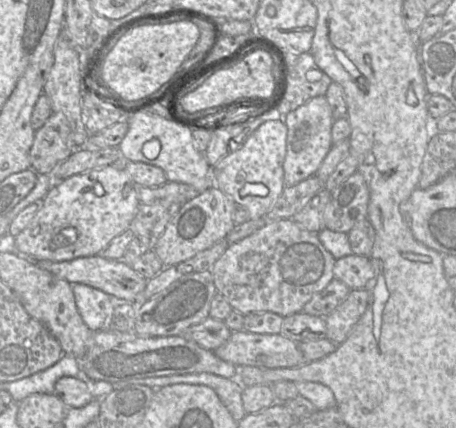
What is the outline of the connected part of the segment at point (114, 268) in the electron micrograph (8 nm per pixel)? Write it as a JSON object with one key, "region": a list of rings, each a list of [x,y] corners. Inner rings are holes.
{"region":[[[18,252],[18,256],[41,269],[44,269],[51,274],[68,281],[70,284],[84,284],[114,296],[119,302],[128,302],[133,305],[134,301],[137,299],[137,296],[145,290],[148,281],[122,260],[111,260],[102,255],[81,257],[64,262],[36,260],[33,257],[20,252]]]}

